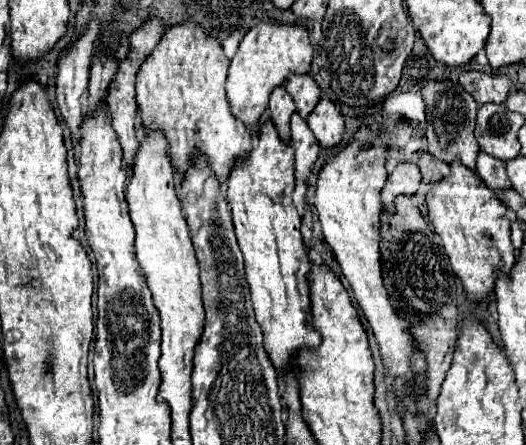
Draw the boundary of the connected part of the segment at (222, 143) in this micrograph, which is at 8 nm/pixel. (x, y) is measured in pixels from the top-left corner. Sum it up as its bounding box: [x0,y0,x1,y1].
[136,21,252,185]

